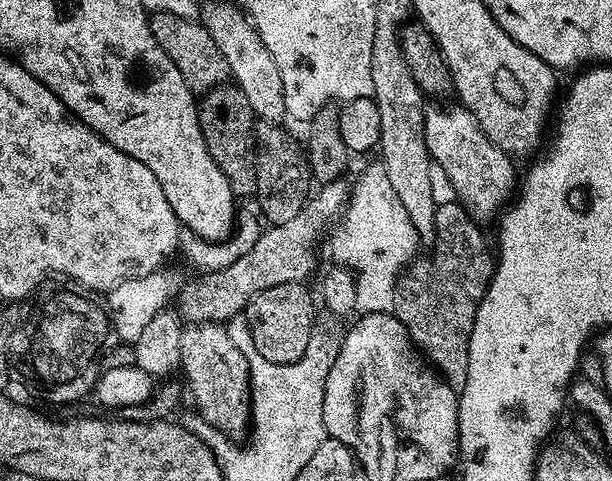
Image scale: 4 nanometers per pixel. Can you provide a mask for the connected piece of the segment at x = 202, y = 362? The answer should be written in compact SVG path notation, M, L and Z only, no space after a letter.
M221 322L186 323L179 338L180 371L189 379L193 400L201 411L200 419L230 438L237 438L251 424L251 389L248 360L231 342L226 325Z

